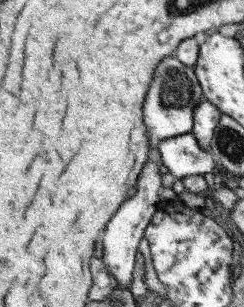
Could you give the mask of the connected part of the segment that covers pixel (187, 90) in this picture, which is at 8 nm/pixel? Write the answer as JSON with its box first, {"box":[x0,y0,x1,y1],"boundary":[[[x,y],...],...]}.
{"box":[141,55,202,157],"boundary":[[[173,55],[165,57],[156,65],[142,105],[141,121],[148,133],[148,157],[157,157],[155,146],[158,141],[191,132],[193,110],[202,98],[202,89],[193,68],[183,65]]]}

